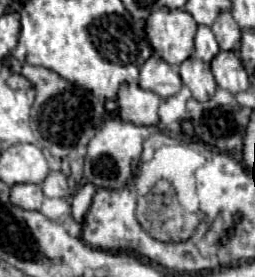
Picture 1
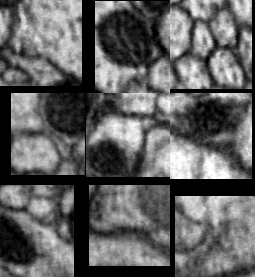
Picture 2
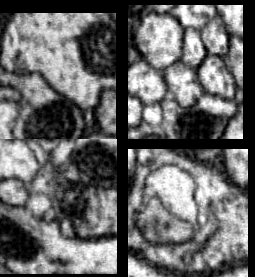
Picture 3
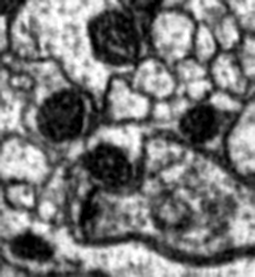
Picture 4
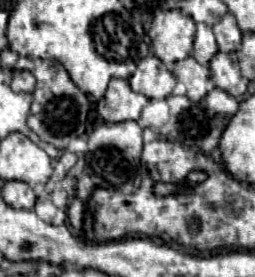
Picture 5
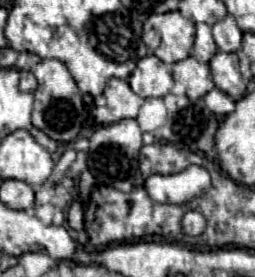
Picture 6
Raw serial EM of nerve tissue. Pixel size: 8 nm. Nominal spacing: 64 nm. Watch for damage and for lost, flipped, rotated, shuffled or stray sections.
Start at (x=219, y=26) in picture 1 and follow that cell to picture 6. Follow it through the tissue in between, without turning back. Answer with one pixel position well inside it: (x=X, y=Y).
(x=228, y=37)

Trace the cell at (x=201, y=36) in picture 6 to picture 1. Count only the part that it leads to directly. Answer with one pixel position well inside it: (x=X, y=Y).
(x=206, y=46)

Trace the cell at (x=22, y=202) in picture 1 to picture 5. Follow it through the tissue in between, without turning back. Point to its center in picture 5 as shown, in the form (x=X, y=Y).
(x=18, y=195)

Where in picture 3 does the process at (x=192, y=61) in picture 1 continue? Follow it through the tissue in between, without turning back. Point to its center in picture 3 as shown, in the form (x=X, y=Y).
(x=184, y=82)

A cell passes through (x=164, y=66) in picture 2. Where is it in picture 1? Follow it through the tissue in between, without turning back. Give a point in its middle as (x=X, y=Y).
(x=156, y=75)

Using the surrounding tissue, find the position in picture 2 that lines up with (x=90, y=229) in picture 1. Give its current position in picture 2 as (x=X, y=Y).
(x=94, y=217)

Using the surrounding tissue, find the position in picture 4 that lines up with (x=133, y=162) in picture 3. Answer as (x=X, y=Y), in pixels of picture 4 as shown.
(x=141, y=152)

